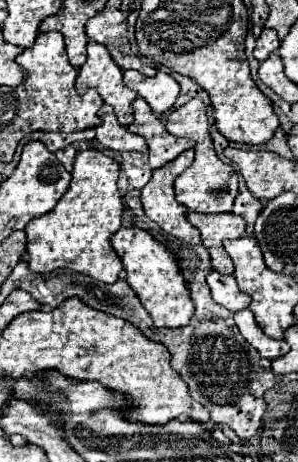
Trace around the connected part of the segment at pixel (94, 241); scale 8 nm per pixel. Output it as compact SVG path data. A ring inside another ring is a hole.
M93 148L77 154L71 172L71 184L63 198L51 212L37 216L25 228L29 268L33 272L45 274L57 268L71 268L105 284L117 280L123 264L109 242L111 236L121 228L123 216L117 178L119 164L113 158Z

